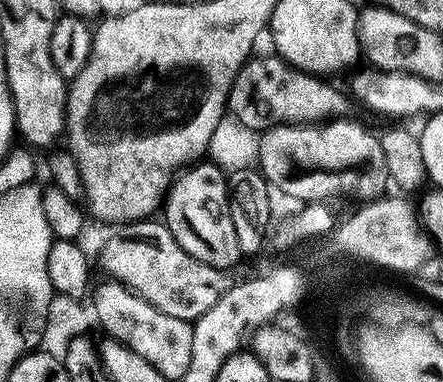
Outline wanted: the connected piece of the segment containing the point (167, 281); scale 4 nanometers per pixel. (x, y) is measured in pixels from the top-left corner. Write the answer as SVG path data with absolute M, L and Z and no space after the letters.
M143 219L141 221L127 222L124 228L115 232L102 248L99 249L99 266L107 272L113 280L118 280L127 288L137 293L146 302L152 303L157 310L172 318L184 319L193 322L203 316L217 301L233 286L233 280L229 279L225 270L208 267L200 263L194 256L186 251L175 241L165 222L154 221L156 219Z

